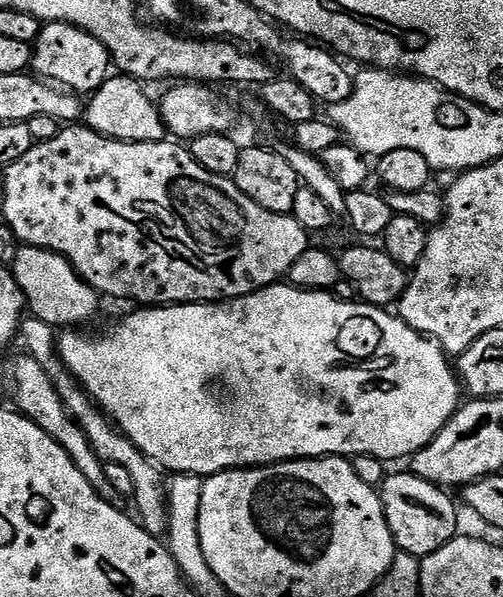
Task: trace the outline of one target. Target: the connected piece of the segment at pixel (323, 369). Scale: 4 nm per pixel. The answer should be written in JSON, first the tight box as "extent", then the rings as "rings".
{"extent":[56,285,460,477],"rings":[[[275,285],[256,289],[243,299],[227,299],[220,303],[154,305],[135,311],[138,312],[108,328],[99,339],[94,335],[85,335],[82,329],[63,330],[56,339],[58,358],[110,423],[166,473],[209,477],[222,471],[266,467],[270,463],[286,463],[290,459],[355,455],[371,455],[383,461],[405,460],[428,446],[460,406],[460,380],[446,352],[434,340],[412,330],[397,314],[373,307],[371,303],[347,301],[325,291],[302,291],[299,287]]]}

